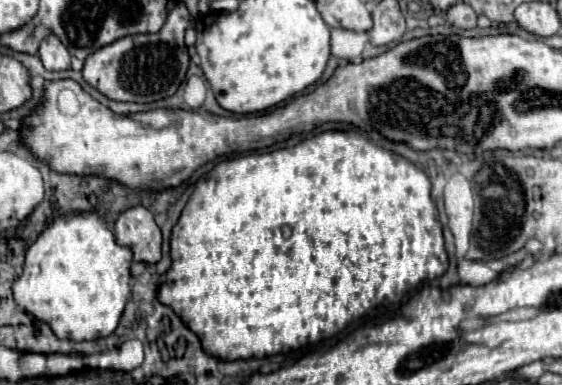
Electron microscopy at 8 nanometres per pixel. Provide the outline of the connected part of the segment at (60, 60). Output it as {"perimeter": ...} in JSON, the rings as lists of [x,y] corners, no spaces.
{"perimeter":[[[48,35],[40,43],[38,55],[40,55],[40,59],[48,71],[64,71],[70,67],[70,53],[60,43],[60,39],[56,35]]]}

